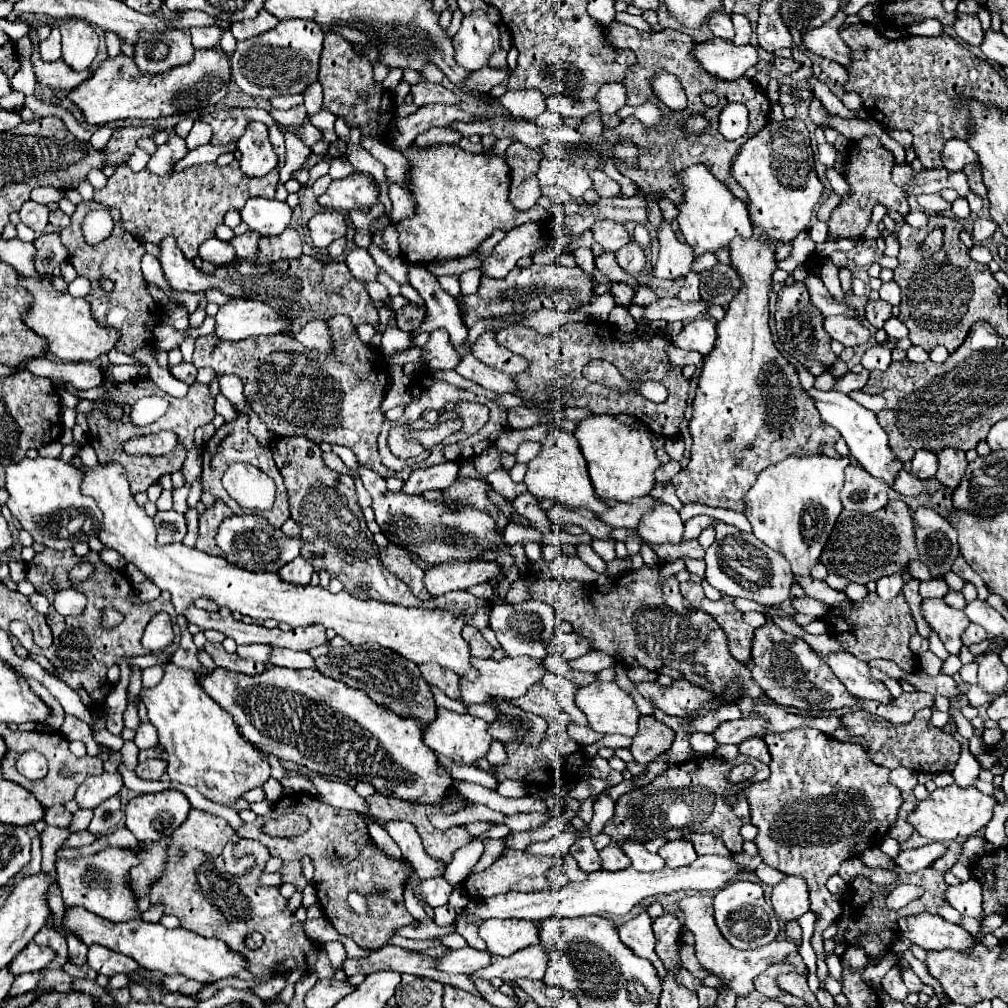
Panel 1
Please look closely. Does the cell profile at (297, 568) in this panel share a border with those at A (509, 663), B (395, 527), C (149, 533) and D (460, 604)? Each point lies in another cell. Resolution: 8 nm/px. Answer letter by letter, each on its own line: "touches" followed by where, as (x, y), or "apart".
A: apart
B: apart
C: touches (291, 583)
D: touches (308, 562)

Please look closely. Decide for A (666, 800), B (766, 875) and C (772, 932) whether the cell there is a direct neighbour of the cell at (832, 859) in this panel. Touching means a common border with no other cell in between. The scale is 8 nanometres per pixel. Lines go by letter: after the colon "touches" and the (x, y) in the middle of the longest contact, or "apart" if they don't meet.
A: touches (736, 802)
B: touches (775, 868)
C: apart

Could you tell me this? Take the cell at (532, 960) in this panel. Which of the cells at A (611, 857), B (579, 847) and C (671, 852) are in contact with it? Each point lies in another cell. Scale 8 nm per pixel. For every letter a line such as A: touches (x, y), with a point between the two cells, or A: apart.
A: apart
B: apart
C: apart

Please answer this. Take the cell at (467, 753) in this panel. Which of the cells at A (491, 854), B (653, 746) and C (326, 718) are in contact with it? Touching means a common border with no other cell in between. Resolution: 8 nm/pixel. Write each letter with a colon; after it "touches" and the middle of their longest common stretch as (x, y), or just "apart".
A: apart
B: apart
C: touches (425, 744)

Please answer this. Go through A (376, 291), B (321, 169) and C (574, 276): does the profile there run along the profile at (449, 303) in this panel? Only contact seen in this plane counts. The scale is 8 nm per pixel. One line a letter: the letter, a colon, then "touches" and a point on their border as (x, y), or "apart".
A: apart
B: apart
C: touches (461, 316)

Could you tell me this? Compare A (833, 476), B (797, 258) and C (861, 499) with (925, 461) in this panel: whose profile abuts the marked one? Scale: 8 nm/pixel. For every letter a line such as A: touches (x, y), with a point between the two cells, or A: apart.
A: apart
B: apart
C: apart

